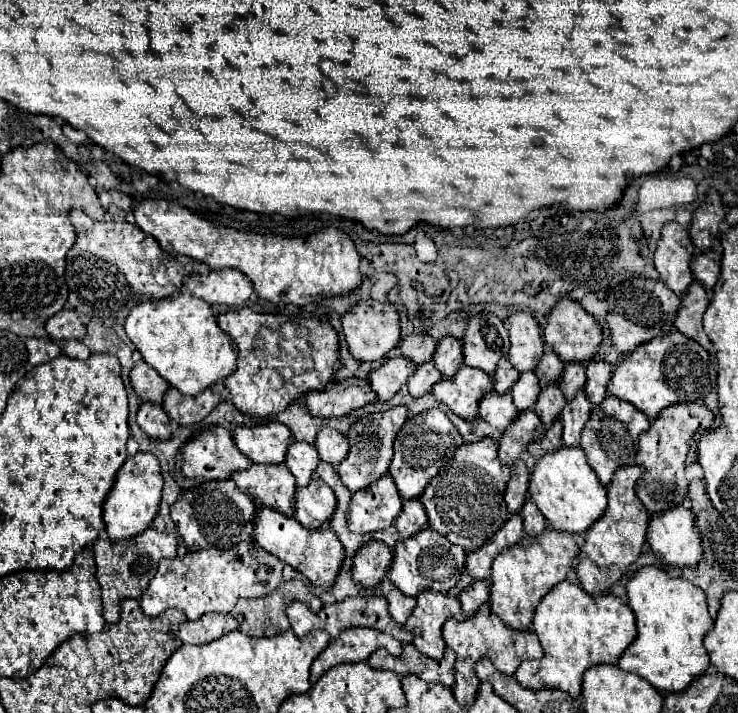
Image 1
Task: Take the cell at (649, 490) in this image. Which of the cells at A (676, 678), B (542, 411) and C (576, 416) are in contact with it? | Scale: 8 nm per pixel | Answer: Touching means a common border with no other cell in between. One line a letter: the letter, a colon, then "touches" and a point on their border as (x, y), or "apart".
A: apart
B: apart
C: apart

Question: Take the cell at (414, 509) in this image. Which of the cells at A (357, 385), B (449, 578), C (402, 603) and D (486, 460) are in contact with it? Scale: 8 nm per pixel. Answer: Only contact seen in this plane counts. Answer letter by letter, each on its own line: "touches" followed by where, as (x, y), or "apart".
A: apart
B: touches (415, 533)
C: apart
D: touches (425, 510)

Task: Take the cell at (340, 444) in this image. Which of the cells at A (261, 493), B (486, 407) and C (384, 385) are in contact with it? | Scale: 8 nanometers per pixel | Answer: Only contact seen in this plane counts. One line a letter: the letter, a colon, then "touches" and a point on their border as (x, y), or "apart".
A: apart
B: apart
C: apart

